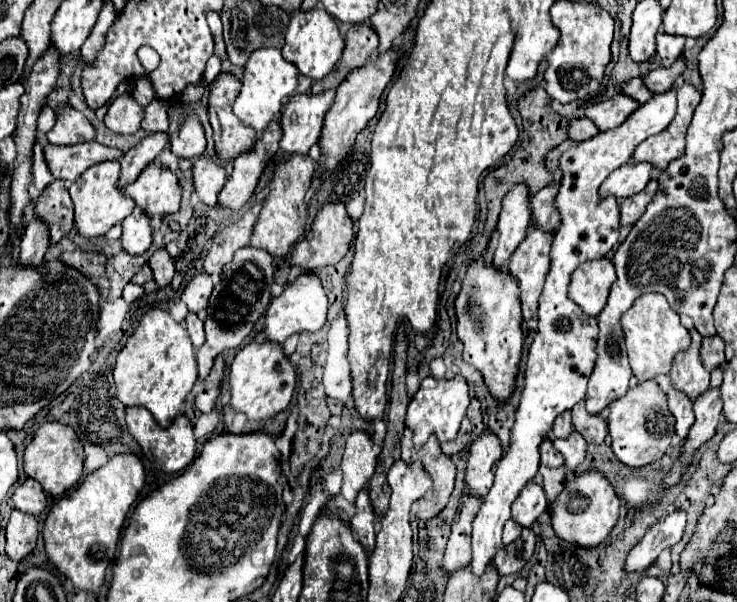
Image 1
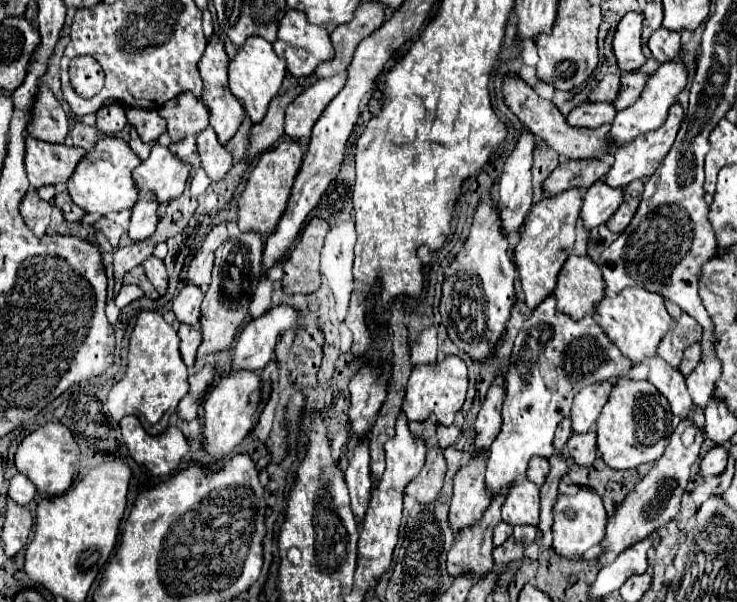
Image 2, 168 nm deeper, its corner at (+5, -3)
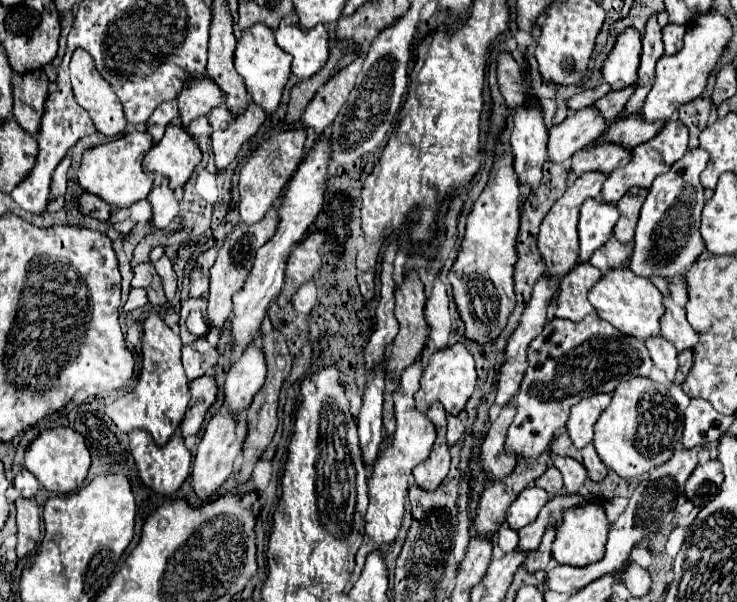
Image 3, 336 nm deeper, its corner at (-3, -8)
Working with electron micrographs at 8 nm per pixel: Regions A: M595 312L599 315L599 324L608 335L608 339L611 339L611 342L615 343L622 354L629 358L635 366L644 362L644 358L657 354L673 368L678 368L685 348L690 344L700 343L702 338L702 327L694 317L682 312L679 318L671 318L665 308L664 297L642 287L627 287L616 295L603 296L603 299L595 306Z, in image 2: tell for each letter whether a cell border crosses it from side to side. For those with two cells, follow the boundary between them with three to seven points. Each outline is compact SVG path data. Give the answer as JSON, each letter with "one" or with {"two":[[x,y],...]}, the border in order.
{"A":{"two":[[674,318],[671,327],[659,341],[656,353]]}}

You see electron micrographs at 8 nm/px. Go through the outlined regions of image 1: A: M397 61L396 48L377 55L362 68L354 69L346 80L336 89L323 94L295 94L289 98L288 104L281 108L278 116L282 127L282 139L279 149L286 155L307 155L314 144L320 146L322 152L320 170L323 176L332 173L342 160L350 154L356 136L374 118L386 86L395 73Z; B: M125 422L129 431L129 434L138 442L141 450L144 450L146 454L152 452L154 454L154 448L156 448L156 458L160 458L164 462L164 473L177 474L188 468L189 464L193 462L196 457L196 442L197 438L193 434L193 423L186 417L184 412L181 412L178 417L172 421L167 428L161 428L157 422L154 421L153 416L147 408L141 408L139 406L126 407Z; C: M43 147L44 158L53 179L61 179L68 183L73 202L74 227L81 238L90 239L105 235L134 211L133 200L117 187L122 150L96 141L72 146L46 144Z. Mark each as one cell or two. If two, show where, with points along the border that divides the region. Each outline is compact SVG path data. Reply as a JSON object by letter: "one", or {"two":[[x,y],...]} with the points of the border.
{"A":{"two":[[335,91],[333,101],[324,117],[319,143]]},"B":"one","C":{"two":[[119,161],[100,161],[88,167],[68,184]]}}

